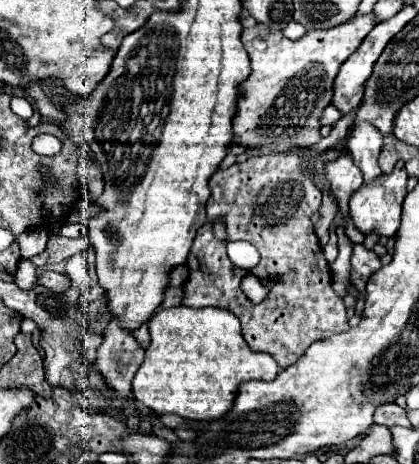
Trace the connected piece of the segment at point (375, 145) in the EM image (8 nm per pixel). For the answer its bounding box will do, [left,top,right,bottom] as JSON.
[346,123,384,183]

